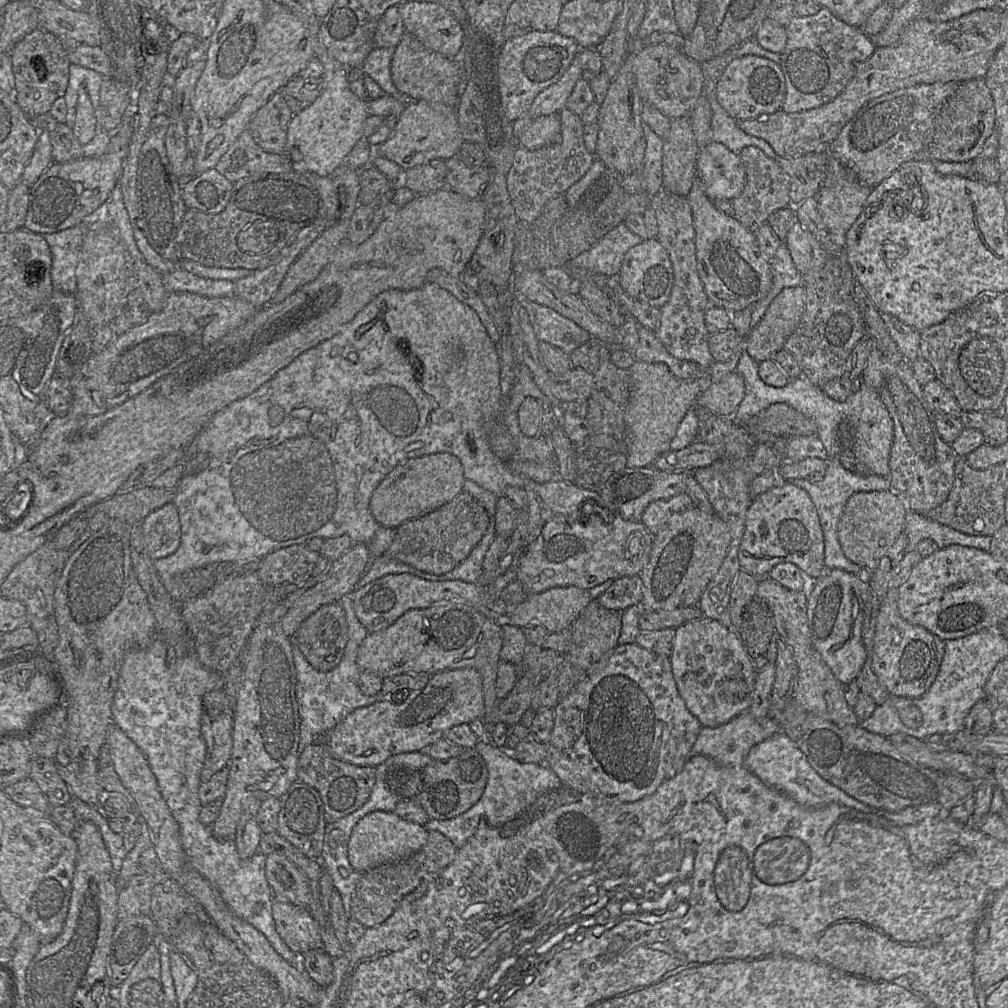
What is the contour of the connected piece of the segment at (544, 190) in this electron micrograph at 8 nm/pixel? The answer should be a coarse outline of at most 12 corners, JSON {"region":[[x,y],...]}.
{"region":[[559,112],[559,140],[518,146],[507,175],[521,224],[590,168],[580,117]]}

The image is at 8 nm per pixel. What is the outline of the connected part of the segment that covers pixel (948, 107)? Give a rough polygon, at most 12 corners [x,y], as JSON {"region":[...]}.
{"region":[[985,78],[959,84],[914,159],[968,162],[995,129]]}

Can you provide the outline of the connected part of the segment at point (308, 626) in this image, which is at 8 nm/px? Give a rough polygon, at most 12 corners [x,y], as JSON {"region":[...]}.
{"region":[[321,606],[295,636],[314,669],[332,670],[348,641],[344,609]]}

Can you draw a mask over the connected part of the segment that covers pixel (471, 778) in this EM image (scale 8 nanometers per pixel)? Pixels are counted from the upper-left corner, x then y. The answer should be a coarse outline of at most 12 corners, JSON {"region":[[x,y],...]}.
{"region":[[475,748],[422,768],[392,767],[391,792],[430,819],[481,798],[488,768]]}

